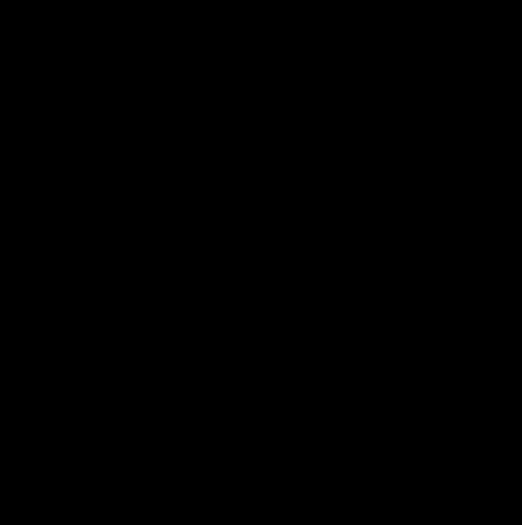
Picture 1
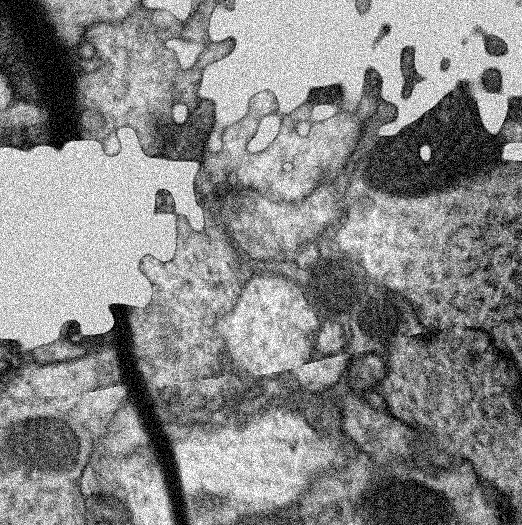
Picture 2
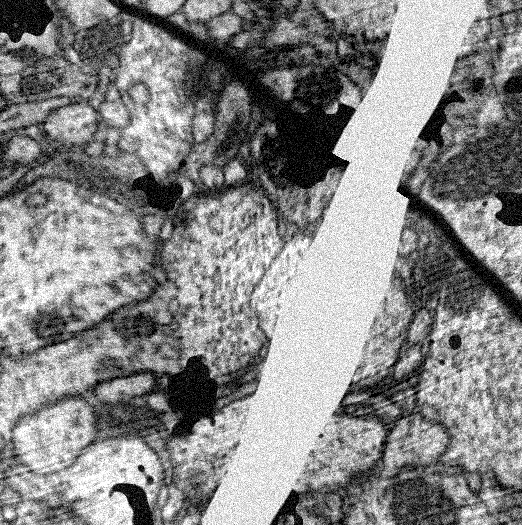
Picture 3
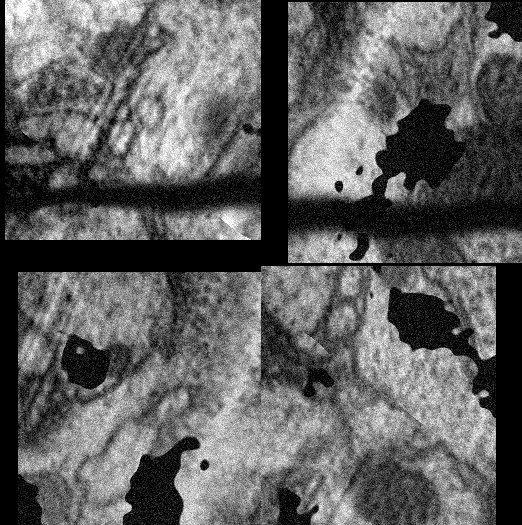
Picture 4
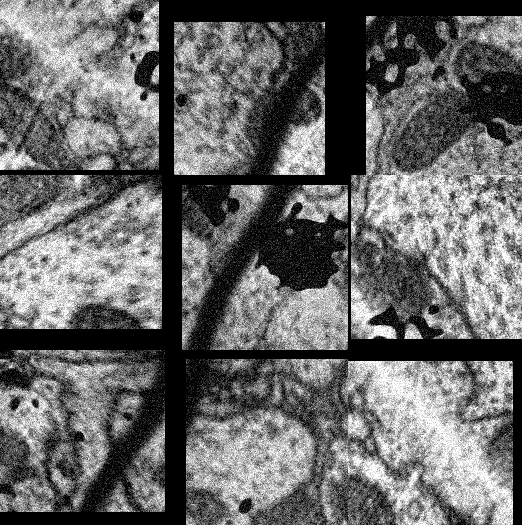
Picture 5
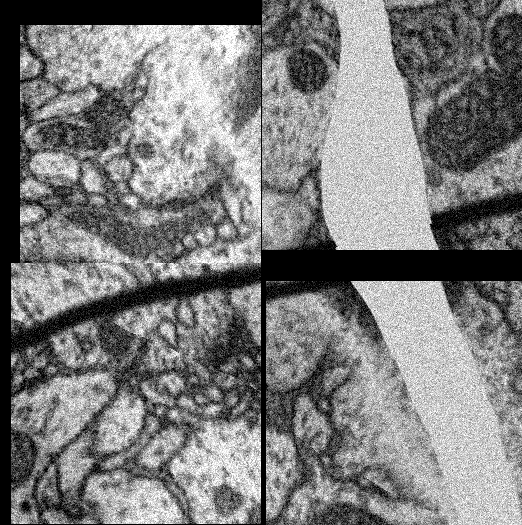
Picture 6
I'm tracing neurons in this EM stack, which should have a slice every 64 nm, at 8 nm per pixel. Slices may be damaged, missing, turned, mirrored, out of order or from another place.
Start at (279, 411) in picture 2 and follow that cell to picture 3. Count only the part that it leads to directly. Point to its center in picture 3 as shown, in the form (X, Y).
(324, 453)

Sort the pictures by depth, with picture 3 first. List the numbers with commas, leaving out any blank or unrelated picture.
3, 4, 2, 6, 5

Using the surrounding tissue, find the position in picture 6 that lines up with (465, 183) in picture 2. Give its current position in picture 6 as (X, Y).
(503, 156)

